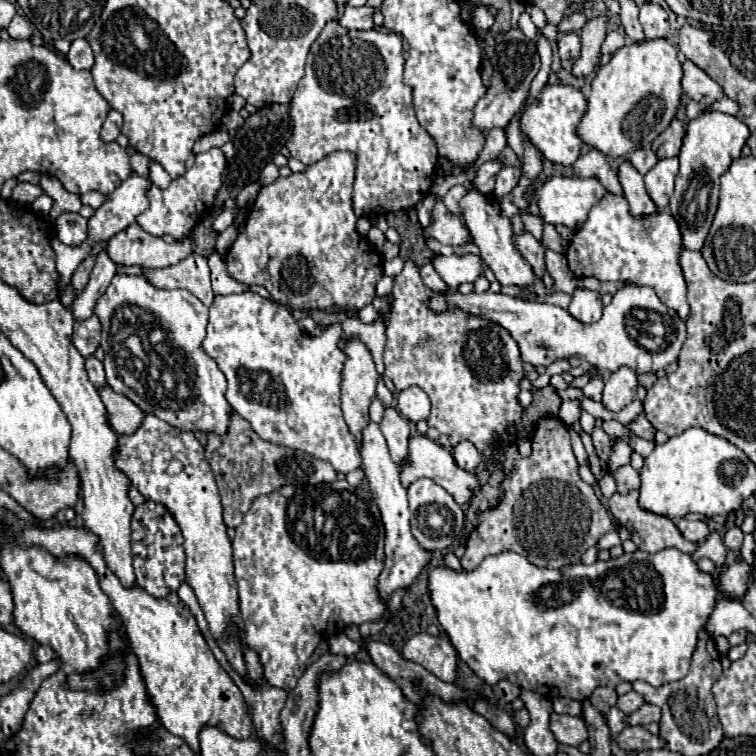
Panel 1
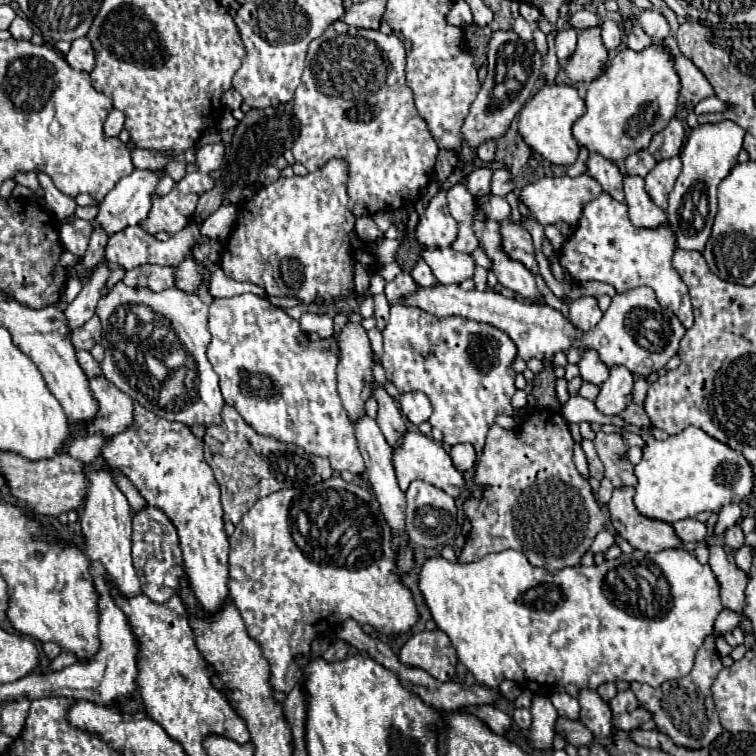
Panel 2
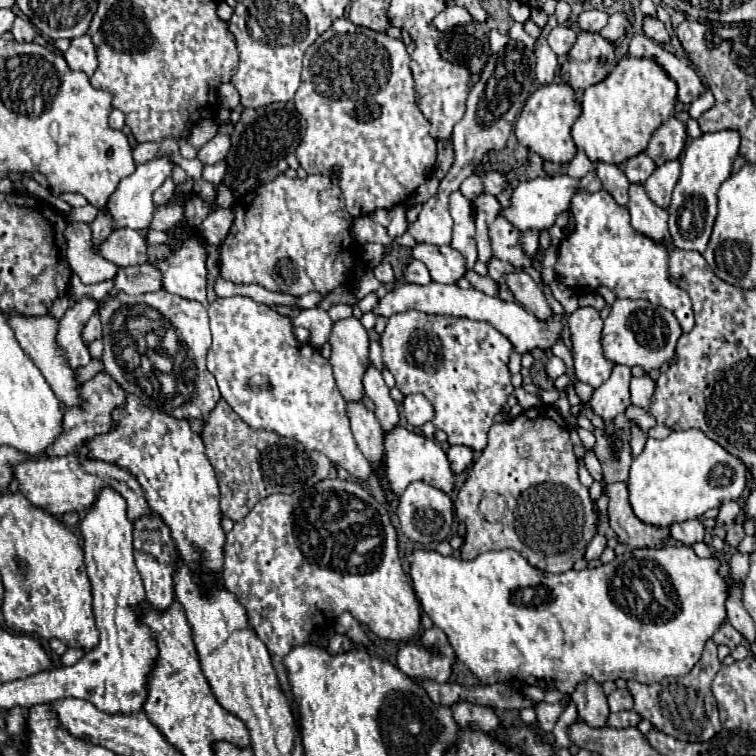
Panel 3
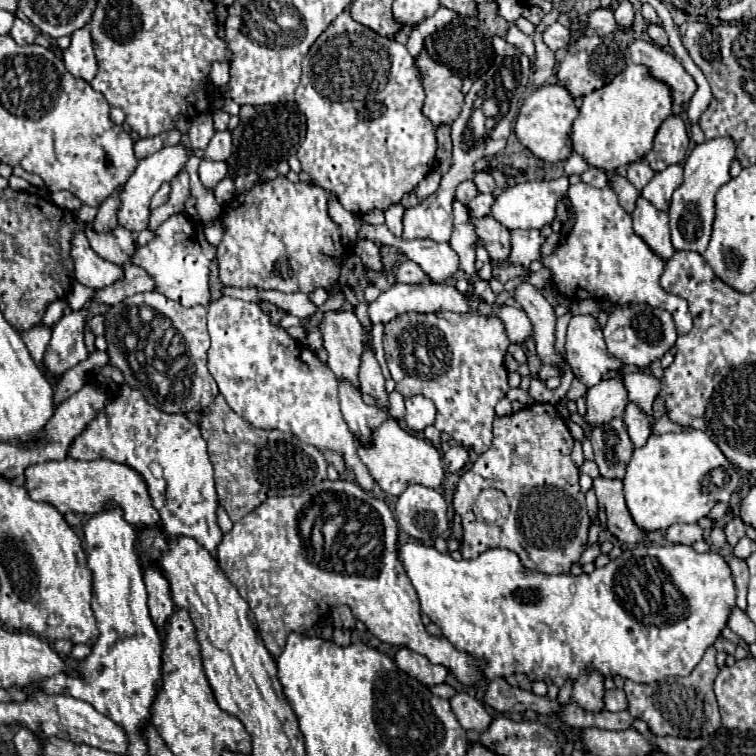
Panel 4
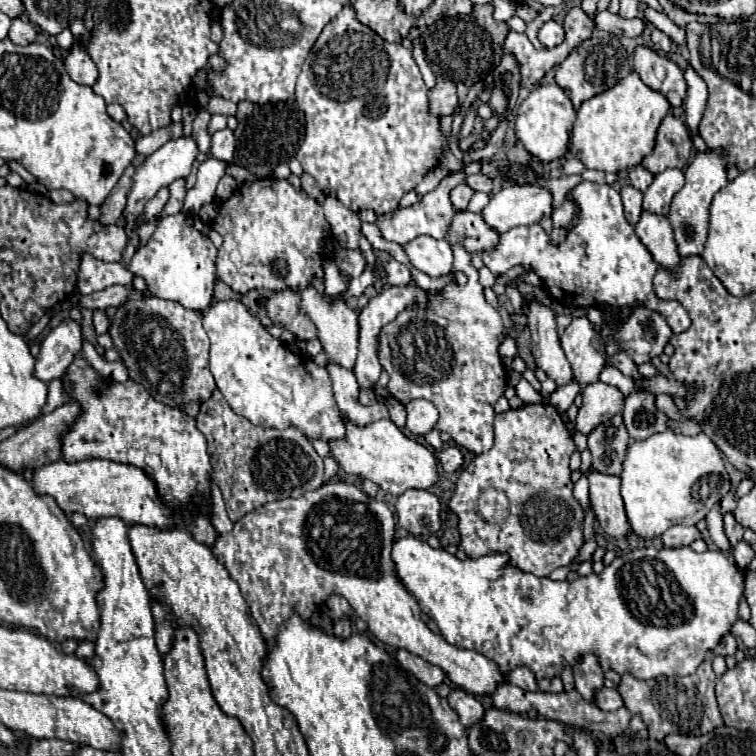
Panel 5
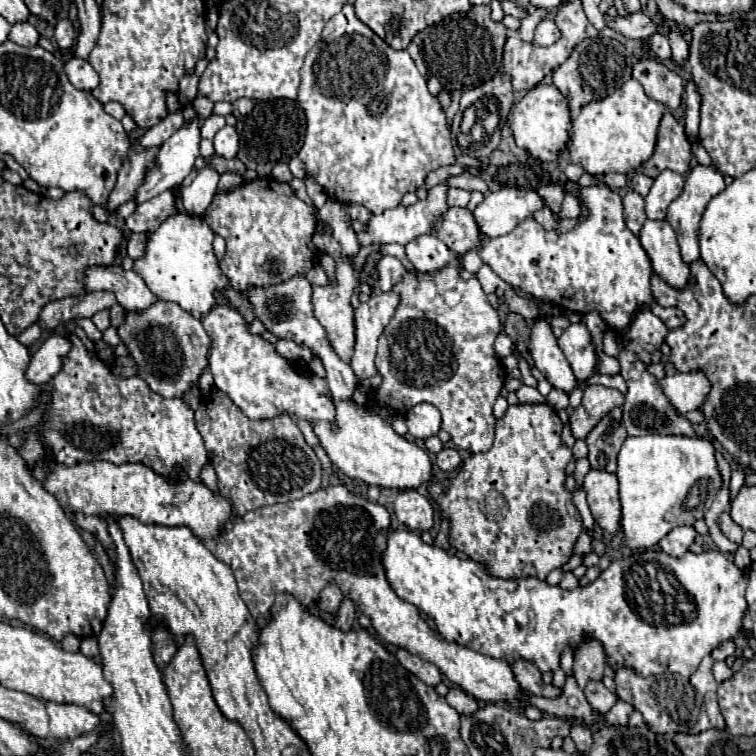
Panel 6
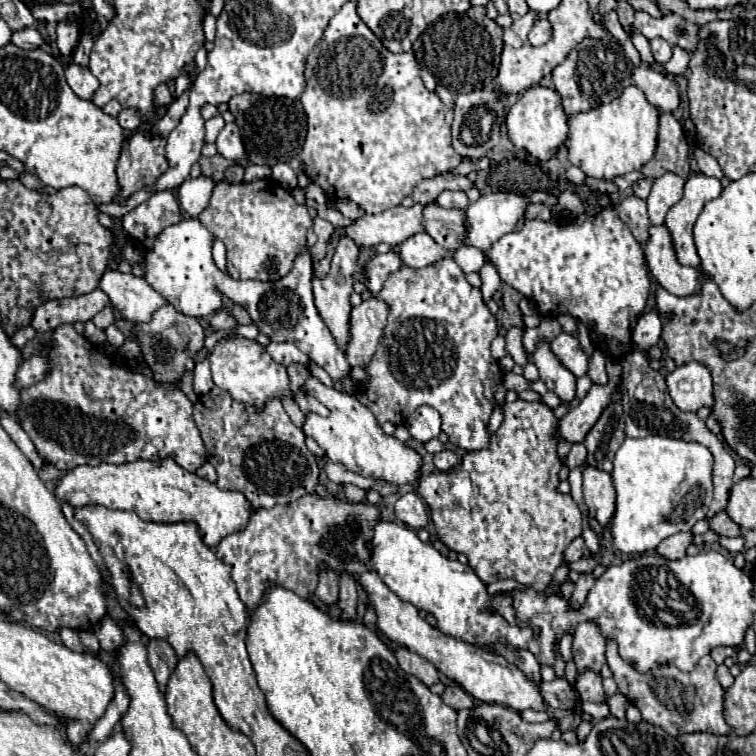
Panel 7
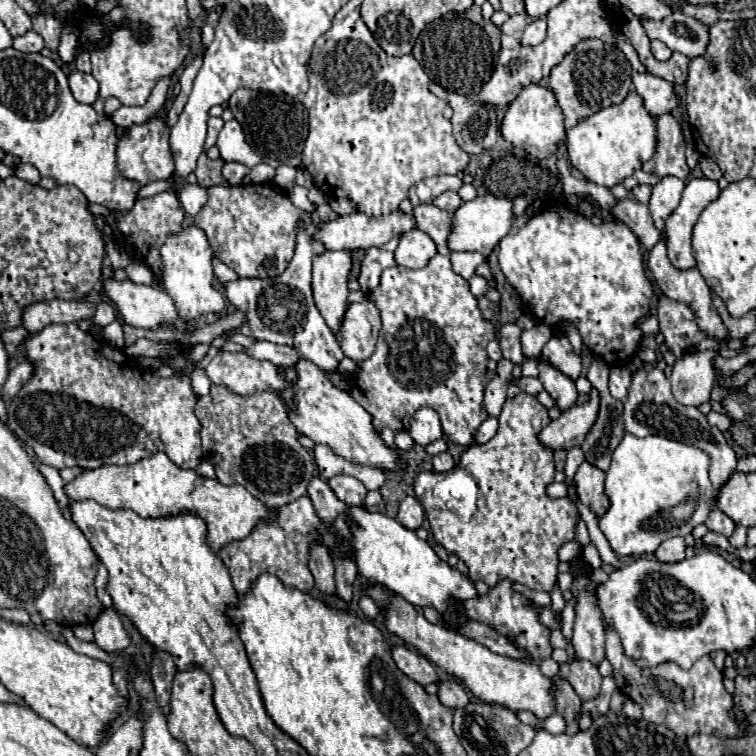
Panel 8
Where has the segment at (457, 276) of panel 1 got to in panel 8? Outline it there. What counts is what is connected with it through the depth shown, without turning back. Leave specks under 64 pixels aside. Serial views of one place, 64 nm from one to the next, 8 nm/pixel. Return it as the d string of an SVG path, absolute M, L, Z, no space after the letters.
M414 228L400 236L398 248L394 250L394 260L402 268L424 268L436 252L434 240Z

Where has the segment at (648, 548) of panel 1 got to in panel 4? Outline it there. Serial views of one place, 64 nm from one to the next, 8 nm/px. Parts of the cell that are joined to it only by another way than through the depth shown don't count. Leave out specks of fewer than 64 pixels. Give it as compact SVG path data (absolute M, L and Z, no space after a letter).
M602 476L594 478L592 484L598 506L606 512L606 530L620 542L636 544L644 540L644 532L634 524L622 494L622 480L606 480Z

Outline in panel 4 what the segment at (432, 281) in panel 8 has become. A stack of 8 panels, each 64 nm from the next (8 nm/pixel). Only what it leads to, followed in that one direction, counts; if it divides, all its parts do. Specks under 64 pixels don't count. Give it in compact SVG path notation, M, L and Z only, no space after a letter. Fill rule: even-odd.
M454 202L454 232L450 238L452 250L460 258L460 270L464 272L474 272L474 260L476 260L476 250L474 250L474 228L468 224L468 210L464 204ZM434 312L434 314L402 314L384 326L384 352L386 364L396 382L396 390L408 398L422 394L430 398L438 410L436 428L440 432L448 432L458 444L476 454L482 454L492 444L492 420L494 406L498 400L506 396L508 372L504 368L504 356L510 340L498 316L482 316L482 314L458 314L458 312Z

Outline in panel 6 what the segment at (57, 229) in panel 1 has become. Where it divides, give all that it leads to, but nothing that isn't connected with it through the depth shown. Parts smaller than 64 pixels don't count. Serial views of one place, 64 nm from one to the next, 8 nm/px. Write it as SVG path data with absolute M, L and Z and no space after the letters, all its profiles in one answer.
M120 266L106 268L88 268L86 272L86 290L106 290L114 292L118 304L124 312L144 312L158 298L146 288L146 282L134 270L122 270Z

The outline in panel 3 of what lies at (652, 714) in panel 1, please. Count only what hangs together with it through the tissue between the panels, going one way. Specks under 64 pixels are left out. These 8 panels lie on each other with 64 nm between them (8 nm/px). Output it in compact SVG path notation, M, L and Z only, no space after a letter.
M626 710L626 712L610 714L608 720L606 720L606 726L610 726L610 728L628 728L628 726L636 726L638 722L640 722L640 716L632 710Z

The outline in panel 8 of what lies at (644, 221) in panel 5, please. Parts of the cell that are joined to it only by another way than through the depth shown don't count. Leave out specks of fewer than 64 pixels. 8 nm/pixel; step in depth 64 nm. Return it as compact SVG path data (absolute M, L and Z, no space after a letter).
M660 240L650 252L648 252L648 266L652 270L652 276L656 280L656 284L660 286L660 290L664 292L666 298L670 300L682 300L682 304L690 304L690 308L694 308L694 316L698 316L698 328L702 328L702 332L706 332L708 338L714 338L718 342L728 342L730 336L726 336L726 326L722 324L722 318L718 316L718 312L714 312L714 304L710 304L710 288L706 286L702 274L698 272L698 268L690 268L690 270L676 270L668 256L666 256L666 242Z

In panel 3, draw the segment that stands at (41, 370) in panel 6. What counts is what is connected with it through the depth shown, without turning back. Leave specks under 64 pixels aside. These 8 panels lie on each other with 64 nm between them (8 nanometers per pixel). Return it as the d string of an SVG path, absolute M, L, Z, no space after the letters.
M82 298L74 306L66 310L58 324L58 346L66 352L66 362L72 368L86 366L90 362L88 346L82 340L82 328L90 320L96 310L96 302L92 298Z

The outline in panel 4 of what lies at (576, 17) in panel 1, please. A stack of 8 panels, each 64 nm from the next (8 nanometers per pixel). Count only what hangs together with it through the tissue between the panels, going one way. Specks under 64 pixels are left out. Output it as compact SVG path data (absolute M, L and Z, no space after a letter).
M598 8L596 12L592 12L590 18L588 18L588 26L592 30L596 30L598 34L616 34L616 32L622 34L622 32L630 32L632 30L632 26L630 28L618 26L618 22L614 20L614 14L608 8Z

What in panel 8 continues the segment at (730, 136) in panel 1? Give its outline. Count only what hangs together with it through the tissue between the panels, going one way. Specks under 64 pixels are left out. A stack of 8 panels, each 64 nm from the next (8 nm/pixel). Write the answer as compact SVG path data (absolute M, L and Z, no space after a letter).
M690 178L684 192L682 192L682 202L674 210L674 214L666 220L666 248L670 262L674 268L694 268L696 260L692 256L692 246L690 246L690 236L692 228L700 216L700 212L718 198L720 188L718 182L708 180L708 178Z

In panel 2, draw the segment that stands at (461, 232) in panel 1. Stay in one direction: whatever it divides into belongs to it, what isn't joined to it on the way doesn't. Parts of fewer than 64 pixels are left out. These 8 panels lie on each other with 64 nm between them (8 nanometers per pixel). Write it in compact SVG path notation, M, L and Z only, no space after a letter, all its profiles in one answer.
M454 170L448 176L448 180L442 182L440 192L428 202L424 214L420 216L420 222L416 226L416 240L422 246L426 246L426 248L444 248L444 246L450 246L456 240L456 220L448 212L446 192L452 186L462 184L464 176L466 174L462 170Z

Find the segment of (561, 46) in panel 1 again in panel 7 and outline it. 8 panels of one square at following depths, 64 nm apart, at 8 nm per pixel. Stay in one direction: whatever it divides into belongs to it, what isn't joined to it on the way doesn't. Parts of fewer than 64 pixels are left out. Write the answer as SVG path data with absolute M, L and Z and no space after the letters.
M538 18L538 20L534 22L530 34L528 34L528 42L530 42L532 46L542 46L542 44L546 44L546 42L550 40L550 34L552 34L550 22L548 22L546 18Z

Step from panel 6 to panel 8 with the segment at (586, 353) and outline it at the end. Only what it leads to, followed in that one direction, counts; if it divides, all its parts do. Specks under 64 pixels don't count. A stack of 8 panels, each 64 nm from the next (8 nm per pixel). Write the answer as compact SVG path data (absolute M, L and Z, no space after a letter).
M552 336L548 340L548 344L542 348L540 360L552 364L554 368L558 368L562 374L570 376L570 380L576 380L582 372L582 360L580 356L574 354L570 342L566 336Z

